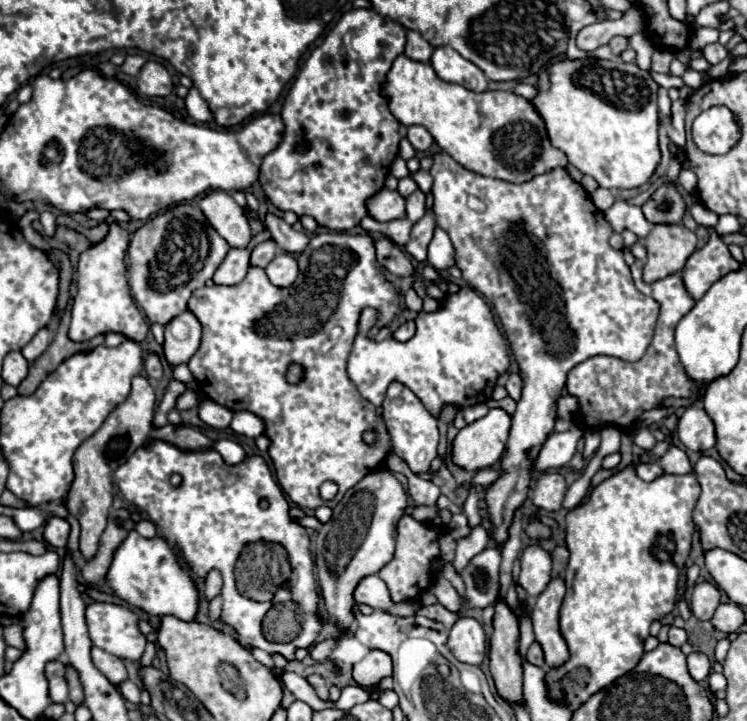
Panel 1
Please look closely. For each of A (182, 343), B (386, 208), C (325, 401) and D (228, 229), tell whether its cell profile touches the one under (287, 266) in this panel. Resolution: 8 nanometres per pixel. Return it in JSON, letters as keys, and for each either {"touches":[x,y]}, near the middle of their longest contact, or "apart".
{"A":"apart","B":"apart","C":{"touches":[282,287]},"D":"apart"}

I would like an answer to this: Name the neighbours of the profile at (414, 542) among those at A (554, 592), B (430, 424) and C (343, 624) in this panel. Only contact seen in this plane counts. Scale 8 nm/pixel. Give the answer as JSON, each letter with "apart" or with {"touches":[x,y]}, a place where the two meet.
{"A":"apart","B":"apart","C":{"touches":[395,545]}}

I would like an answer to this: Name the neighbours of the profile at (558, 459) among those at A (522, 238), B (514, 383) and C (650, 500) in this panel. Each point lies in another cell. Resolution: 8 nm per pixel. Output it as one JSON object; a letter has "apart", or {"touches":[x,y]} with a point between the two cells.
{"A":{"touches":[538,454]},"B":"apart","C":"apart"}

